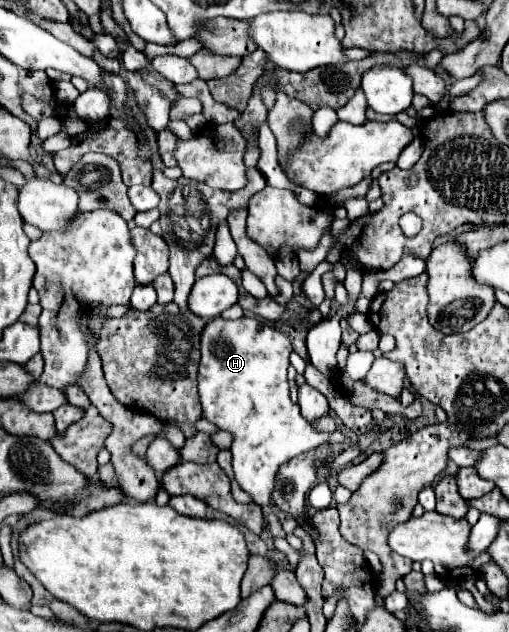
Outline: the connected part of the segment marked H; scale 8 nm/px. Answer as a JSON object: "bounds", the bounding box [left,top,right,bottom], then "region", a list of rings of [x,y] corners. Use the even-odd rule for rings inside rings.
{"bounds":[199,316,349,508],"region":[[[249,316],[239,320],[215,318],[201,332],[199,396],[203,418],[233,436],[235,480],[261,508],[269,506],[273,476],[285,460],[327,440],[331,444],[349,441],[340,430],[335,434],[317,434],[301,416],[299,406],[291,402],[287,380],[291,352],[291,342],[283,332]]]}

